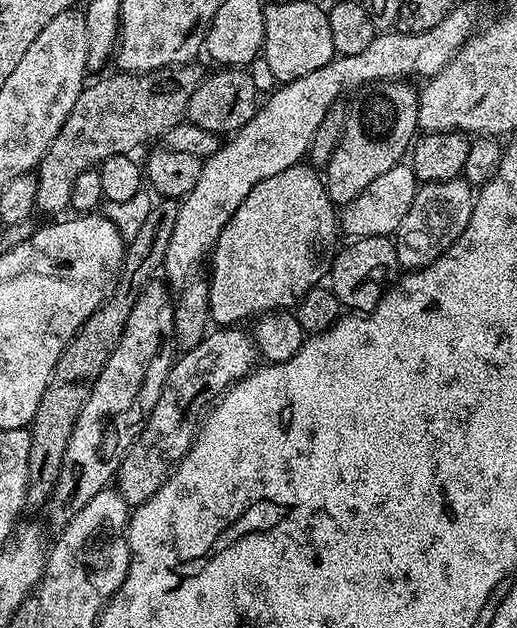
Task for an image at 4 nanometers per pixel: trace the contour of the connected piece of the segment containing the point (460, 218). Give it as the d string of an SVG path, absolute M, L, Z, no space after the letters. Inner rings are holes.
M463 178L420 184L414 202L410 202L410 210L406 210L406 218L402 218L402 226L398 226L394 233L396 257L401 269L415 270L434 263L462 234L462 230L466 230L473 203L474 188Z

